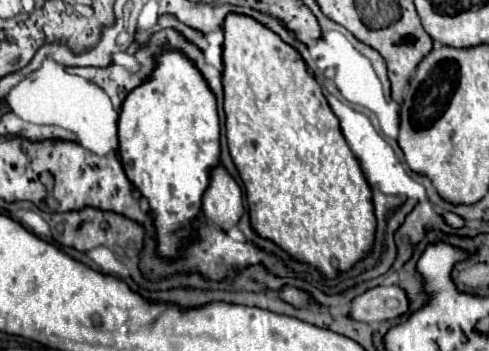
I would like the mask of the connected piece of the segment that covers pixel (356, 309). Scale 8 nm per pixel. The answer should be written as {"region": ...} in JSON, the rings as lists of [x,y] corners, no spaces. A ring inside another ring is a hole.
{"region":[[[377,286],[353,300],[351,316],[359,322],[375,324],[375,322],[399,318],[407,312],[407,308],[409,308],[409,300],[403,288]]]}

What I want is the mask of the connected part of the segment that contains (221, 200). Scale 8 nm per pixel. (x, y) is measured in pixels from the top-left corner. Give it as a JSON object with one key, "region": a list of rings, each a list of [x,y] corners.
{"region":[[[217,166],[211,174],[211,184],[203,196],[203,216],[217,228],[227,232],[243,214],[243,194],[237,182],[223,166]]]}

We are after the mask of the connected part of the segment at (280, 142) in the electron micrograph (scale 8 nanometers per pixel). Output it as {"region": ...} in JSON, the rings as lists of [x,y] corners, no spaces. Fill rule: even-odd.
{"region":[[[229,14],[225,18],[223,62],[225,62],[225,68],[223,68],[223,88],[225,88],[225,114],[227,114],[225,126],[227,126],[229,152],[231,152],[231,158],[235,162],[235,168],[237,168],[241,180],[243,180],[245,192],[247,192],[245,196],[247,196],[247,204],[249,204],[249,216],[251,216],[253,230],[261,238],[267,238],[267,240],[275,242],[291,258],[317,268],[327,278],[335,278],[339,272],[351,270],[359,260],[363,260],[373,250],[377,220],[375,220],[375,210],[373,210],[371,188],[369,188],[363,172],[359,172],[359,162],[355,160],[355,154],[351,152],[351,148],[347,148],[347,142],[343,140],[339,118],[331,112],[319,82],[307,74],[307,66],[305,66],[303,58],[289,44],[285,44],[277,34],[273,34],[271,30],[267,30],[265,26],[261,26],[259,22],[255,22],[249,16],[243,16],[243,14]]]}

